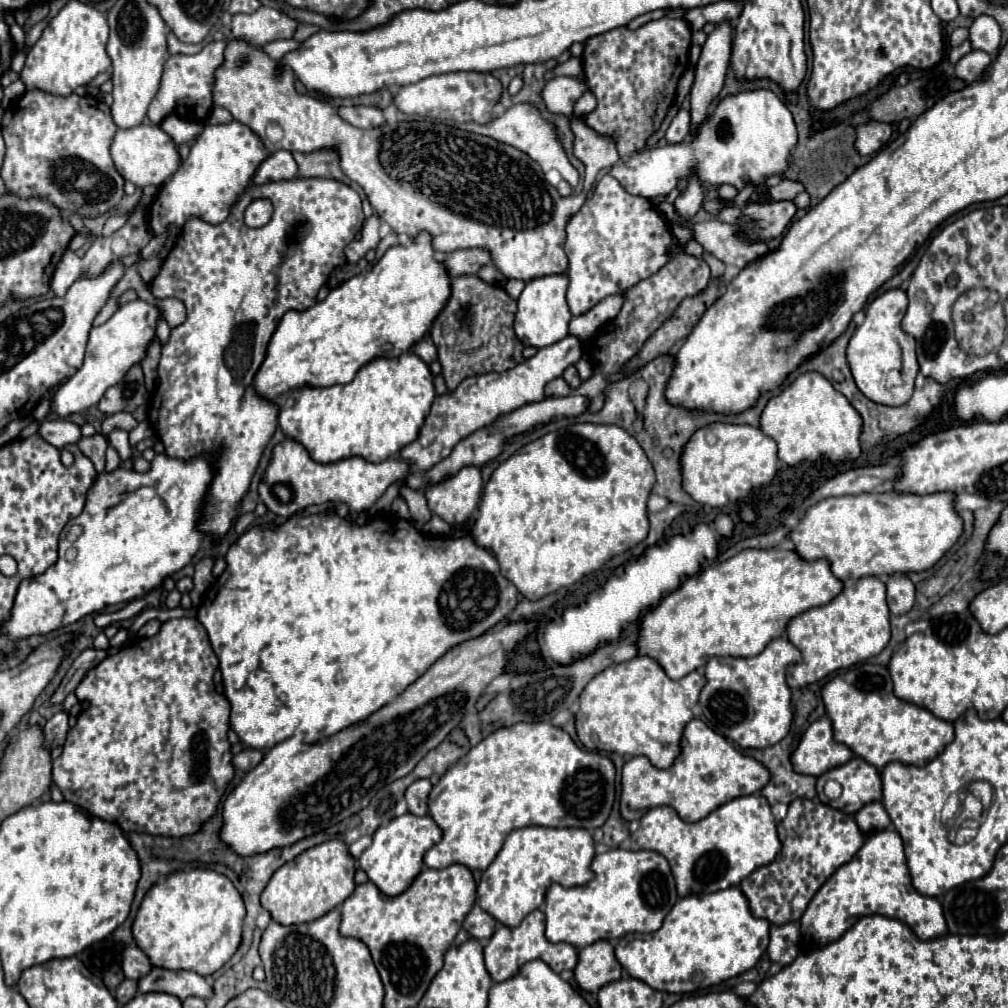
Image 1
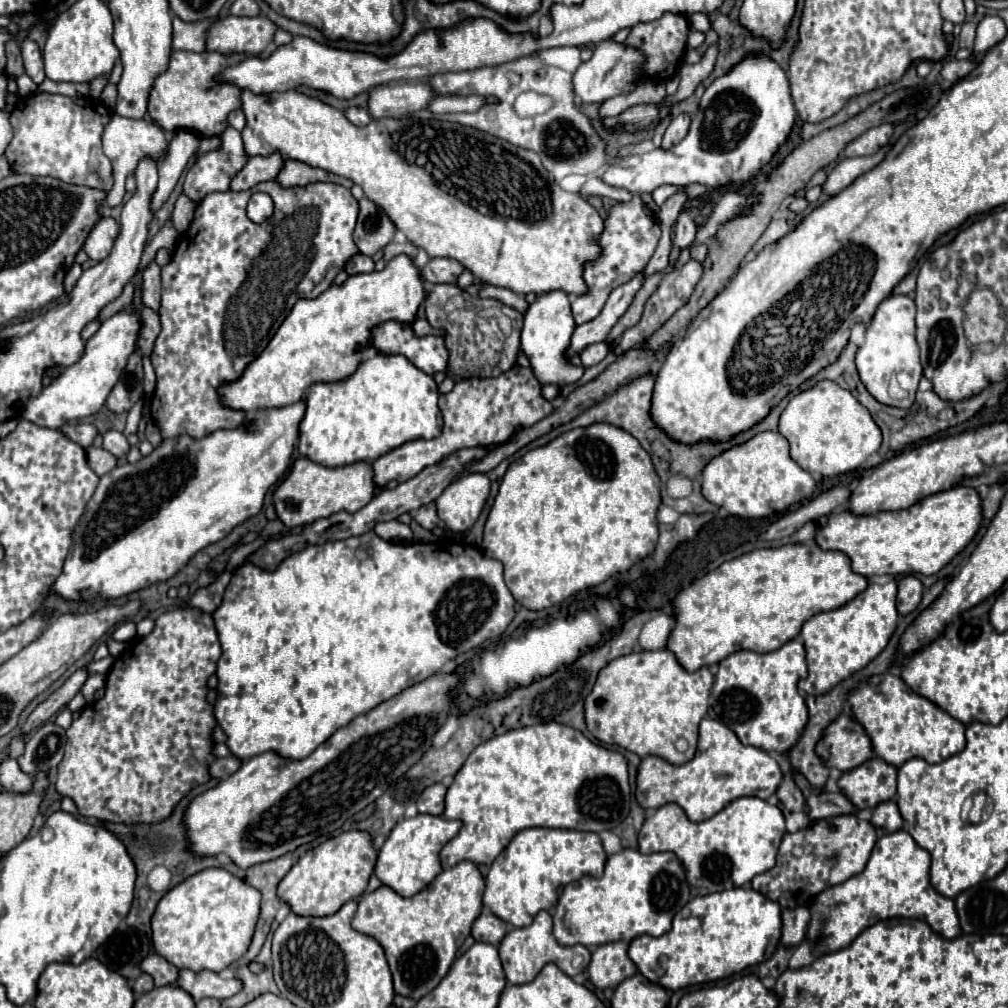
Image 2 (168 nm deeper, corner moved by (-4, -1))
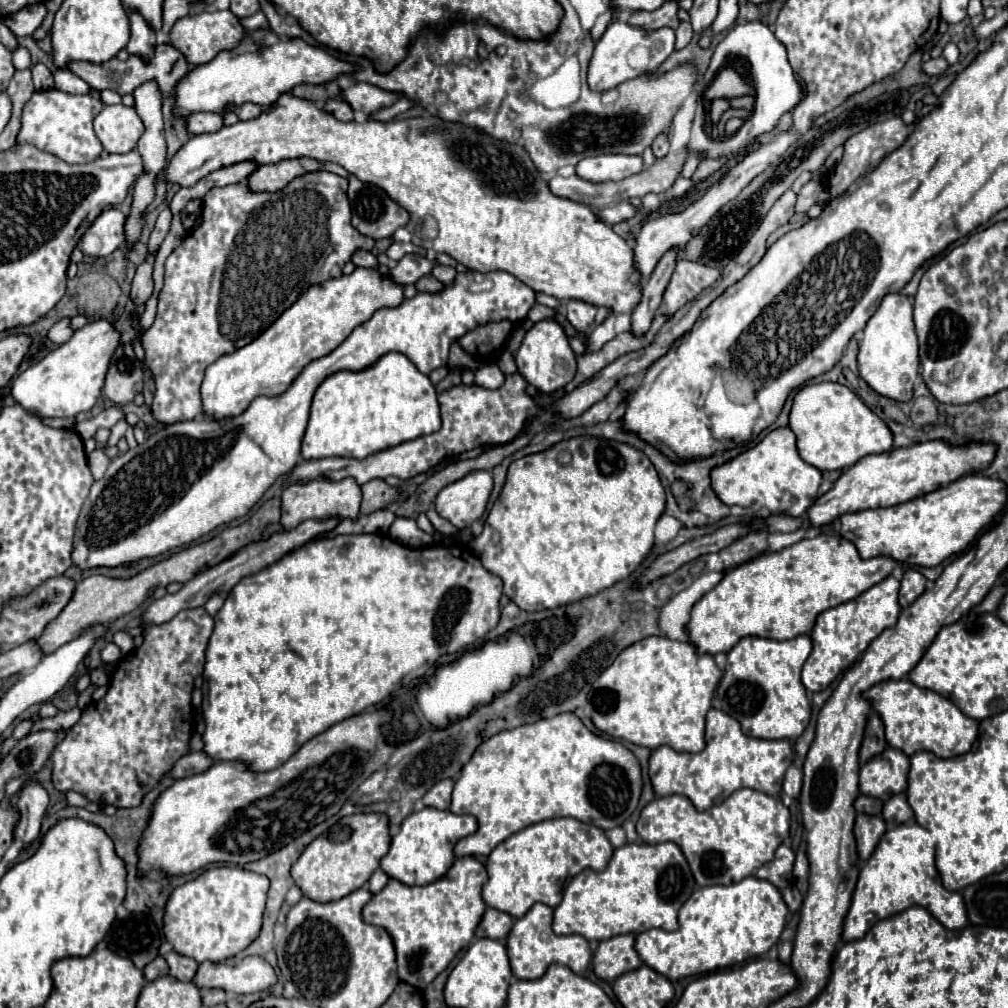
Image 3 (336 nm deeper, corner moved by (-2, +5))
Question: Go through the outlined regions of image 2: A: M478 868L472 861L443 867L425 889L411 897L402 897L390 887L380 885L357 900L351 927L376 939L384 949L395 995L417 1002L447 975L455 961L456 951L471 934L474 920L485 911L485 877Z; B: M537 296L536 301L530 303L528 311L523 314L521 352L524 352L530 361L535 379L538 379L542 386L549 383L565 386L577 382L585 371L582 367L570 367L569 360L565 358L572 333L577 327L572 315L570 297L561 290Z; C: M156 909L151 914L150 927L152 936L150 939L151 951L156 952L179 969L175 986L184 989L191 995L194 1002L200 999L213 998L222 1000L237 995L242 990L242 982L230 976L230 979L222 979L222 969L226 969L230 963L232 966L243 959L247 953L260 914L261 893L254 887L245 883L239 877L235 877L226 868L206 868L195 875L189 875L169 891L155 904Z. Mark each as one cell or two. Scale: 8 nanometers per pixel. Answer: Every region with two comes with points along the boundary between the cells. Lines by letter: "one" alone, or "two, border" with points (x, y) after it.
A: one
B: one
C: two, border (179, 970), (182, 968), (190, 968), (195, 971), (206, 969), (221, 974)

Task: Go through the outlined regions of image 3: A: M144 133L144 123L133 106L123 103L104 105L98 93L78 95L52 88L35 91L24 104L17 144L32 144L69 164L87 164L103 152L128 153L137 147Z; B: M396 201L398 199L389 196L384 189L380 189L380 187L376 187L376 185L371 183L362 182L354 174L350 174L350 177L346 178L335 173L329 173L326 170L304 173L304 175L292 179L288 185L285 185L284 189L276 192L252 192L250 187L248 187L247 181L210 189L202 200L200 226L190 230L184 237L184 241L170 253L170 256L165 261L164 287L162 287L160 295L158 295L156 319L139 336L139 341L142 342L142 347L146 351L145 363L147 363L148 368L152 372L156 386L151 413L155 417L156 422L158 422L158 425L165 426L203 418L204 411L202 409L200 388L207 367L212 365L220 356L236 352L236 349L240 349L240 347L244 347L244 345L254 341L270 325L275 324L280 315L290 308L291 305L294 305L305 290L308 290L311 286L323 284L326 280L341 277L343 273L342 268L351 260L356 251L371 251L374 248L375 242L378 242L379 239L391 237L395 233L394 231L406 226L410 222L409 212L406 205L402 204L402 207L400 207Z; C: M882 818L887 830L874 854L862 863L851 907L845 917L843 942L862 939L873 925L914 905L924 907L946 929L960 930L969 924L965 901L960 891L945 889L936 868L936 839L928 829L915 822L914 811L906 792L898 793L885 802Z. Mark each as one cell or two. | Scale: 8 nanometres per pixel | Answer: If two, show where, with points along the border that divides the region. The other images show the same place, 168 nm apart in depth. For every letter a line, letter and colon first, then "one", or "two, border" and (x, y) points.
A: two, border (104, 105), (93, 117), (92, 121), (92, 128), (103, 151)
B: two, border (348, 178), (346, 196), (350, 206), (350, 224), (359, 232), (370, 236), (375, 241)
C: two, border (914, 820), (900, 824), (887, 828)

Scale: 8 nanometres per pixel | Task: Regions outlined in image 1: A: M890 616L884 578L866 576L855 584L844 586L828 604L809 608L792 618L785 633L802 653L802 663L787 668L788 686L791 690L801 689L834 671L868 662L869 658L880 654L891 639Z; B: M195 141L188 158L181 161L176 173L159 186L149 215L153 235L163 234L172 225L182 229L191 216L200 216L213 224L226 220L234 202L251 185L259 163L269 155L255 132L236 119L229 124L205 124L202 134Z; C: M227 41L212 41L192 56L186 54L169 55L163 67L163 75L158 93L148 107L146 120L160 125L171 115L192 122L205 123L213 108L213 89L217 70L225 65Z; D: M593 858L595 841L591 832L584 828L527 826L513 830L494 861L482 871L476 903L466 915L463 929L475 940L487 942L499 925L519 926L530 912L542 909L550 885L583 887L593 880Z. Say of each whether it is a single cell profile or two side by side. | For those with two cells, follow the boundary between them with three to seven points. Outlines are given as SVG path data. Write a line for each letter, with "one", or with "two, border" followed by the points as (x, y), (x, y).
A: one
B: one
C: one
D: two, border (476, 903), (487, 911), (499, 924)

